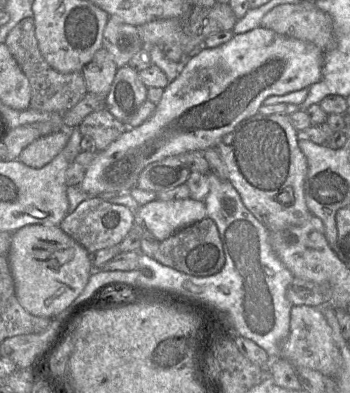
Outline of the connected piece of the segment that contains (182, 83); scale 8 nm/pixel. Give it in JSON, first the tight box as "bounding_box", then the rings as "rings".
{"bounding_box":[79,27,324,196],"rings":[[[262,27],[254,28],[215,48],[202,46],[181,64],[179,73],[163,90],[153,114],[137,127],[128,127],[106,149],[97,152],[86,169],[79,188],[89,196],[103,192],[130,194],[139,174],[150,163],[189,151],[204,151],[215,147],[220,139],[246,118],[256,113],[263,101],[274,95],[284,95],[319,82],[322,77],[324,52],[317,46]]]}

